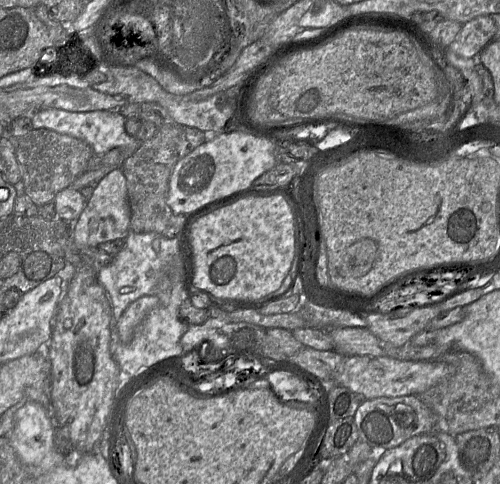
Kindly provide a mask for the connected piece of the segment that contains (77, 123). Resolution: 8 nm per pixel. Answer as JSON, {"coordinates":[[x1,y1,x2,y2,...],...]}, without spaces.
{"coordinates":[[41,109,30,117,33,129,48,129,86,142,94,155,103,155,113,148,127,148,134,153,142,143,126,132,126,118,118,111,97,110,90,112,70,112,62,109]]}

